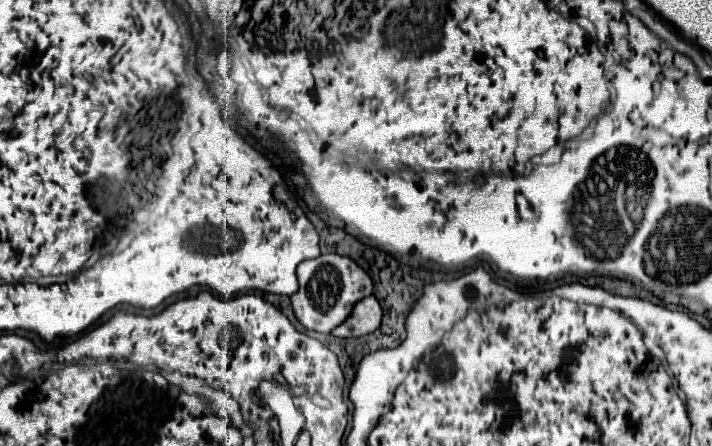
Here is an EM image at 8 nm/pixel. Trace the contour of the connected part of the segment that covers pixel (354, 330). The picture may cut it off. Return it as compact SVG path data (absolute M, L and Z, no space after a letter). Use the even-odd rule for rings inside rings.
M374 295L358 301L346 323L336 327L332 335L336 337L362 337L368 333L374 333L380 327L382 321L382 309Z

